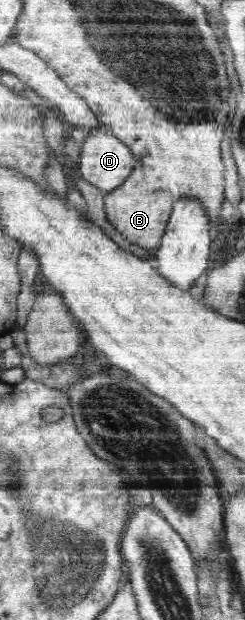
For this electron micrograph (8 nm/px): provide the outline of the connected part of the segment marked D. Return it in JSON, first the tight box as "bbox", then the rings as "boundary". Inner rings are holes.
{"bbox":[81,127,137,192],"boundary":[[[106,127],[92,132],[81,144],[81,177],[102,192],[114,192],[127,180],[137,160]]]}

